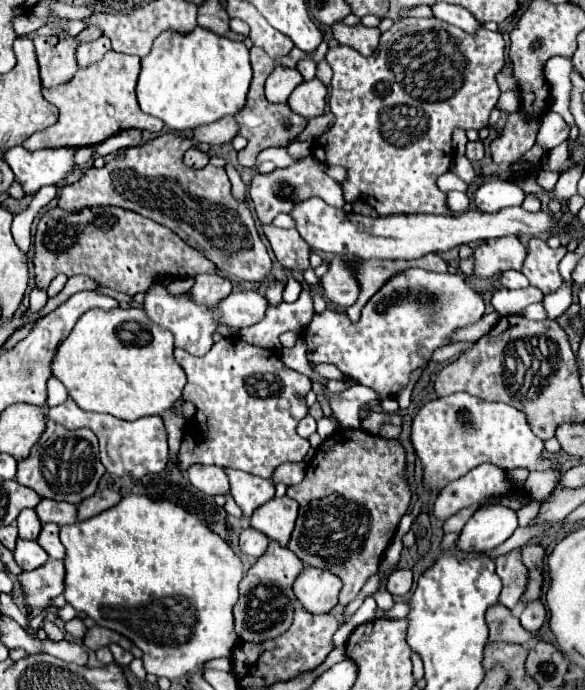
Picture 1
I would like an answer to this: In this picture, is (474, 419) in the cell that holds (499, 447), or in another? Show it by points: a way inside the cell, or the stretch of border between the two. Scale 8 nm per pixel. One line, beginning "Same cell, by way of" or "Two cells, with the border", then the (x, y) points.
Same cell, by way of (496, 435)

